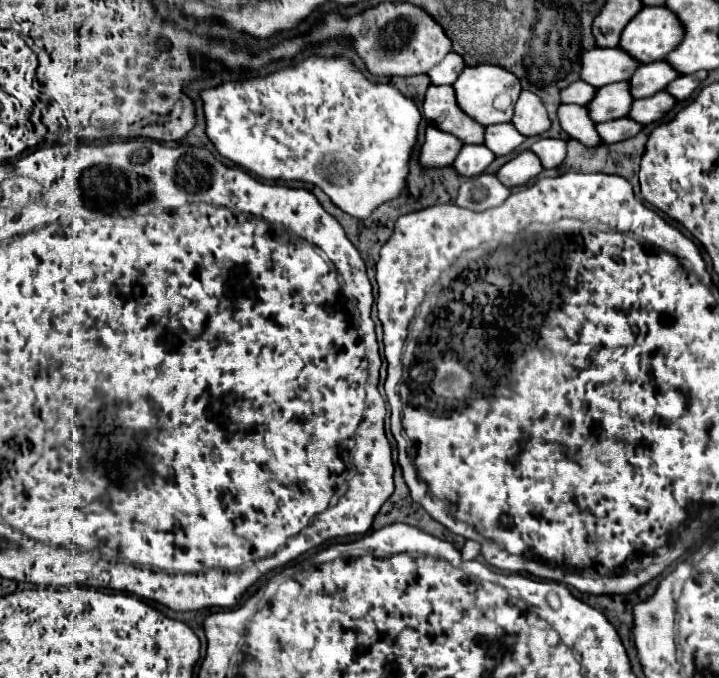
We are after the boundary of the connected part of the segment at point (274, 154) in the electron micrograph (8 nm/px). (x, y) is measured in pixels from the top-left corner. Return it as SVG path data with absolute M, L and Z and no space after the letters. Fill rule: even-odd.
M313 55L266 78L226 82L218 88L202 90L200 96L208 124L206 134L216 150L264 180L280 178L316 184L330 196L334 206L354 218L368 218L382 202L396 198L406 184L420 112L396 88L368 82L346 58Z

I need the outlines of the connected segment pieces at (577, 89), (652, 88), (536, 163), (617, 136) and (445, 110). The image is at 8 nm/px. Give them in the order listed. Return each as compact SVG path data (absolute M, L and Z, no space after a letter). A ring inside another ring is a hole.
M578 80L578 82L572 82L568 88L564 88L560 92L560 102L562 104L582 104L582 106L586 106L594 98L594 94L596 94L596 88Z
M658 60L652 64L642 64L640 68L636 68L634 76L630 78L632 98L646 98L646 96L660 92L676 76L678 76L678 72L670 64L664 64L664 60Z
M530 150L520 152L516 158L512 158L510 162L506 162L498 172L496 178L500 182L504 182L504 186L514 188L514 186L522 186L526 184L530 178L538 176L542 172L542 164L536 156L532 156Z
M628 116L612 120L612 122L604 122L604 124L596 124L596 132L600 136L600 144L614 144L614 142L622 142L628 140L632 136L636 136L644 126L630 120Z
M428 86L422 104L422 114L432 126L440 128L442 132L450 132L462 144L484 142L484 126L470 120L456 106L456 96L452 86Z

